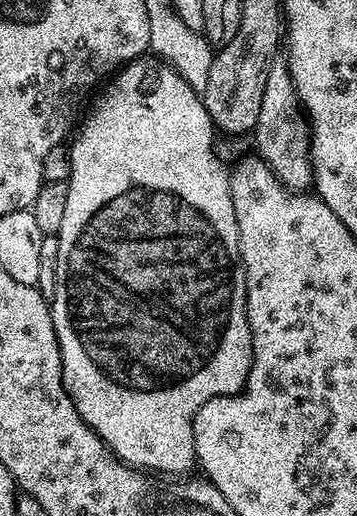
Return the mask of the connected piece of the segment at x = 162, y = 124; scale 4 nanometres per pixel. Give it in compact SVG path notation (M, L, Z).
M143 56L127 62L101 87L93 102L94 111L86 119L81 119L73 135L74 143L72 138L68 146L72 160L68 205L64 212L64 224L60 224L57 235L59 258L56 260L54 289L49 299L52 324L56 328L56 340L62 357L62 386L80 416L120 461L131 468L155 475L186 476L196 466L194 417L204 404L208 404L208 400L223 398L226 394L241 394L246 388L254 359L252 332L246 311L246 273L240 256L236 208L232 208L230 170L214 151L216 127L208 116L199 91L193 90L174 71L174 67L166 65L157 56Z

